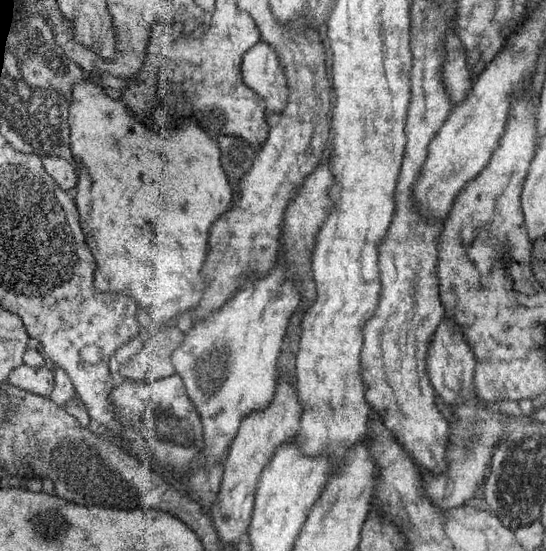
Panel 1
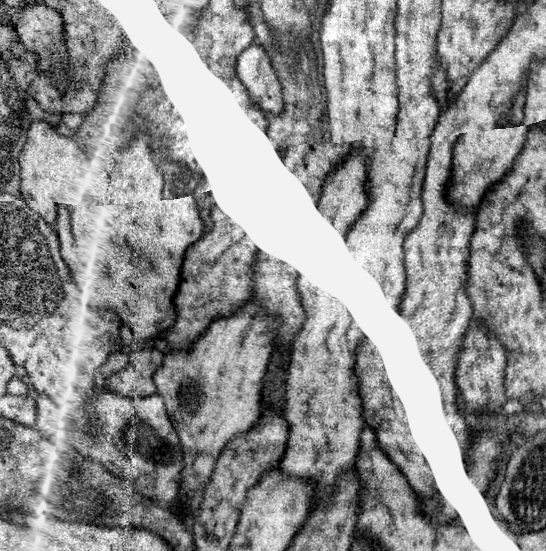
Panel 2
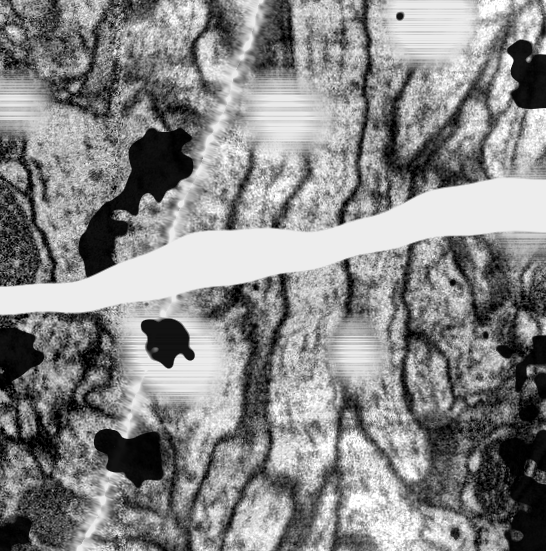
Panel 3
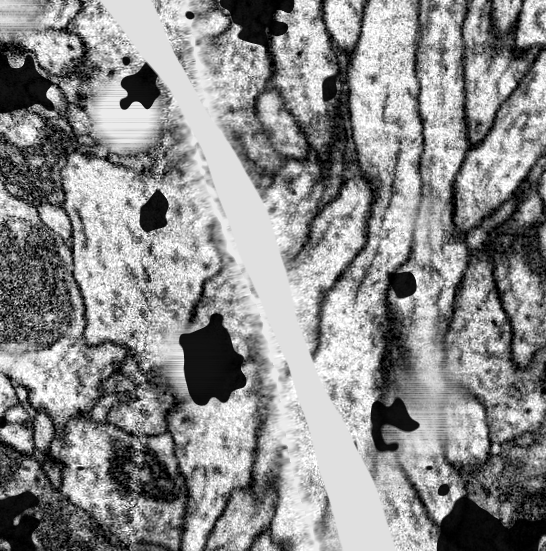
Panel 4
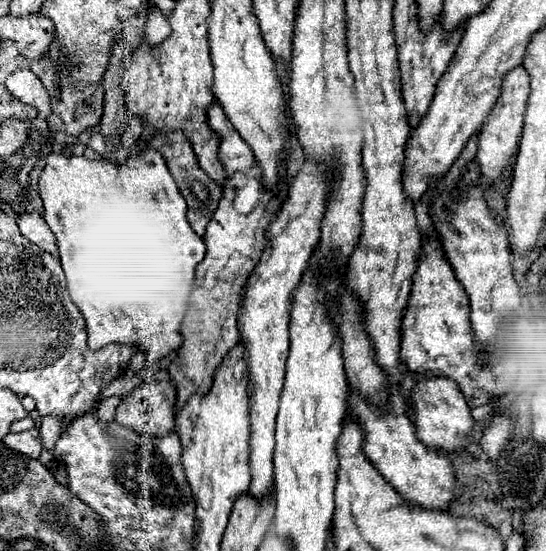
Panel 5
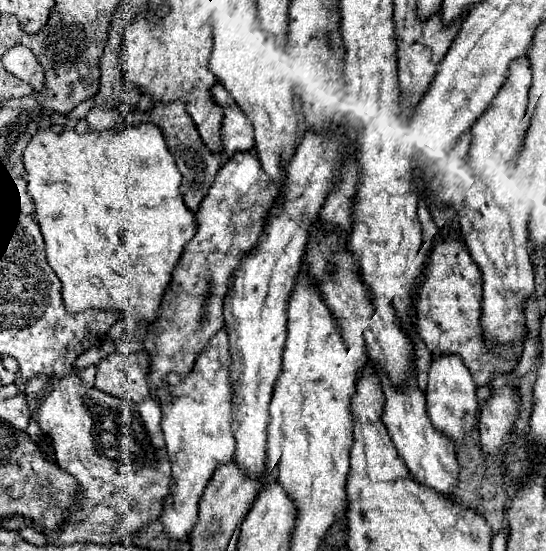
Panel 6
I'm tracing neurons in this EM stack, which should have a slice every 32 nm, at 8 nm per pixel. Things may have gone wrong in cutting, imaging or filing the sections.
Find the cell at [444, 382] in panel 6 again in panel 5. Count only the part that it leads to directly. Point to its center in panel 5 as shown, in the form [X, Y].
[443, 416]

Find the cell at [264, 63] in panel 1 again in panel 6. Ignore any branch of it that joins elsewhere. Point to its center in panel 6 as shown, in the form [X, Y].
[237, 133]

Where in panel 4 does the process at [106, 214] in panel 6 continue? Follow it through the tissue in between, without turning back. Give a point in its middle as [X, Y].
[141, 248]

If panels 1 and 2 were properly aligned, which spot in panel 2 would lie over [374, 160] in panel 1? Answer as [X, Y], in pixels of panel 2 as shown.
[400, 159]

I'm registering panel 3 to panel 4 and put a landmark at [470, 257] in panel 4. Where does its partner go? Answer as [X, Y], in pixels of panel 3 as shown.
[417, 178]

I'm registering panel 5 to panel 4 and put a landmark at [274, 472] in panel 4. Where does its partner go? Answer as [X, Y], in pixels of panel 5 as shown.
[272, 458]

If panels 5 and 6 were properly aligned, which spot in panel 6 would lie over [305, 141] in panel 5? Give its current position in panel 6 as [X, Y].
[305, 121]

